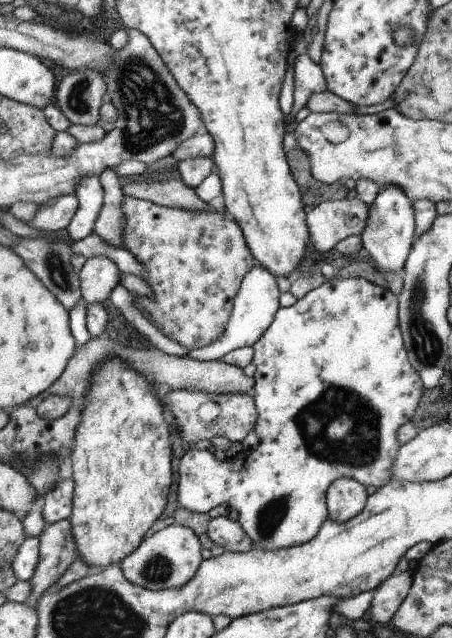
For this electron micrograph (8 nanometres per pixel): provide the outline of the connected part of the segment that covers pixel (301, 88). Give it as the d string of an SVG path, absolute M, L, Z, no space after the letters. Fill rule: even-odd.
M307 53L299 55L294 67L294 105L290 114L296 116L298 111L307 105L313 93L323 93L327 89L320 65L311 61Z

